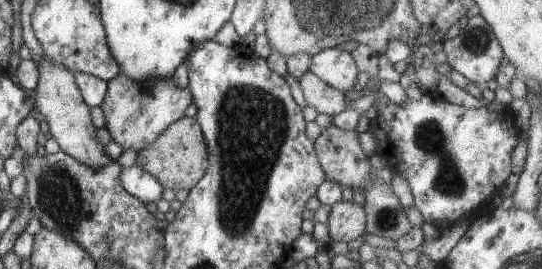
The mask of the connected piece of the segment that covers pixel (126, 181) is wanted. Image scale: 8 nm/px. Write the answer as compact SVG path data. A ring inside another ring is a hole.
M137 165L122 168L120 182L129 195L140 199L144 204L159 201L164 190L158 179Z

